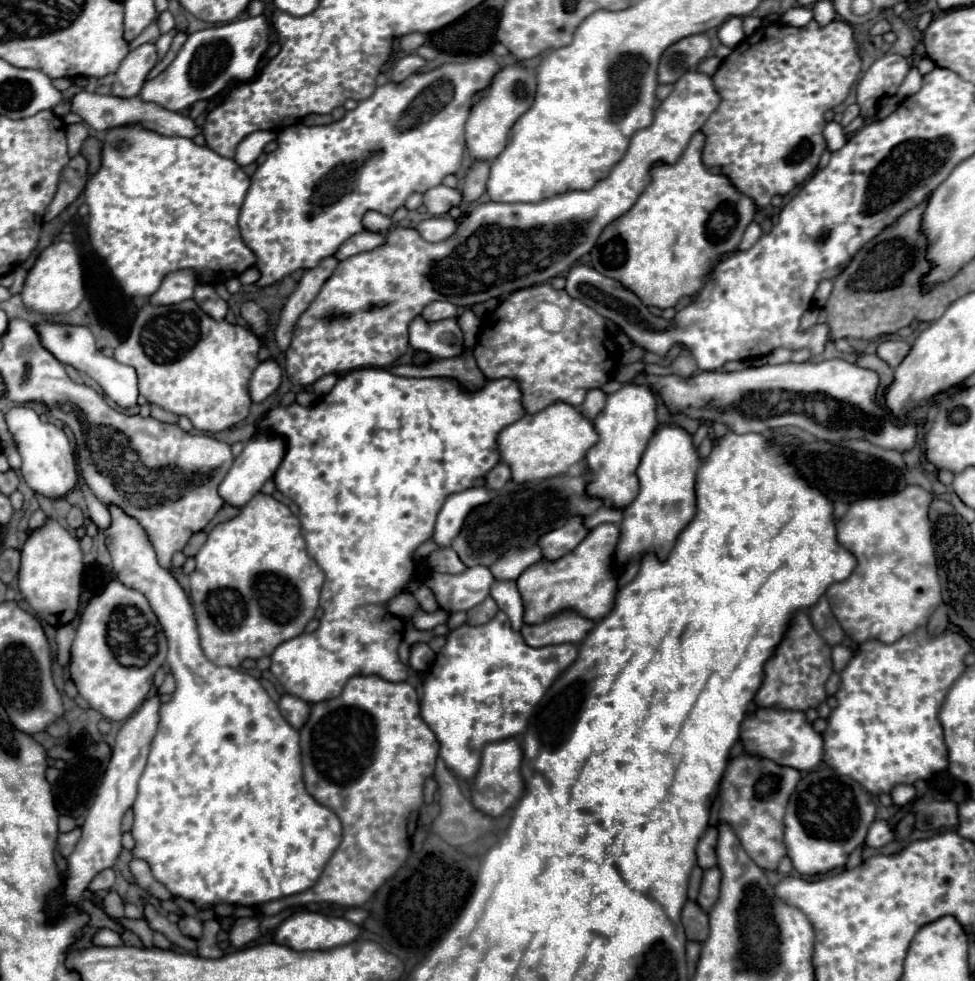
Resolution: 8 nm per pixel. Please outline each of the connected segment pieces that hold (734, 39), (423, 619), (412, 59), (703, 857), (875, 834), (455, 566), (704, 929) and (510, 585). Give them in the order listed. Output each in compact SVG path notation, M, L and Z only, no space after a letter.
M729 18L727 22L723 22L719 26L719 40L725 46L735 48L743 38L745 38L745 34L743 34L743 26L741 26L741 18Z
M417 610L411 620L413 620L415 628L427 630L427 628L435 628L435 626L441 624L441 622L447 622L447 618L449 618L449 612L447 612L447 610L437 610L437 612L433 612L433 614L429 614L429 612L425 612L425 610Z
M409 54L405 58L401 58L395 66L393 66L393 72L391 72L391 80L393 82L403 82L407 76L415 74L419 68L425 66L425 60L417 54Z
M709 828L703 838L699 840L697 846L697 862L703 870L713 868L717 864L717 856L715 856L715 844L717 844L717 828Z
M875 820L867 832L865 844L871 848L881 848L895 840L895 830L887 820Z
M441 548L437 552L429 554L429 566L435 572L445 572L445 574L461 574L467 570L467 566L459 560L457 552L451 548Z
M689 900L683 908L683 926L685 926L685 934L689 940L695 942L703 942L707 938L709 932L709 918L707 914L699 908L697 902Z
M495 580L493 586L491 586L491 596L495 598L497 606L507 612L509 620L511 620L511 626L515 630L521 630L521 626L525 624L523 622L523 614L525 614L525 608L523 608L523 600L521 600L521 594L517 590L517 584L515 580Z

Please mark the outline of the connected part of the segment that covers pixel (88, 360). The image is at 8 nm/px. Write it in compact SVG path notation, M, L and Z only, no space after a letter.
M39 324L37 326L39 336L43 336L43 346L51 348L51 354L63 362L71 364L73 368L85 372L91 376L103 390L105 396L109 396L117 406L121 408L131 408L137 406L137 396L139 396L139 382L137 382L137 372L133 366L119 364L115 358L107 358L103 352L97 350L95 338L87 326L67 326L67 324Z

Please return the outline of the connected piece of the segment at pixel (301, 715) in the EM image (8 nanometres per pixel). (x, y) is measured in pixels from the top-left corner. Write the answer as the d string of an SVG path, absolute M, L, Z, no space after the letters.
M285 694L281 700L279 700L279 710L283 714L283 718L293 726L293 728L301 728L303 726L303 720L307 720L309 712L311 712L311 706L301 700L299 696L293 696L293 694Z

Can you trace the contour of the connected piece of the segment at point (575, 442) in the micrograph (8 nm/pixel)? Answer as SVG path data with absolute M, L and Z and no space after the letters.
M555 402L537 414L525 414L515 424L509 424L499 434L499 452L511 468L513 480L545 480L565 474L573 464L581 462L587 450L599 440L593 422L579 408Z

